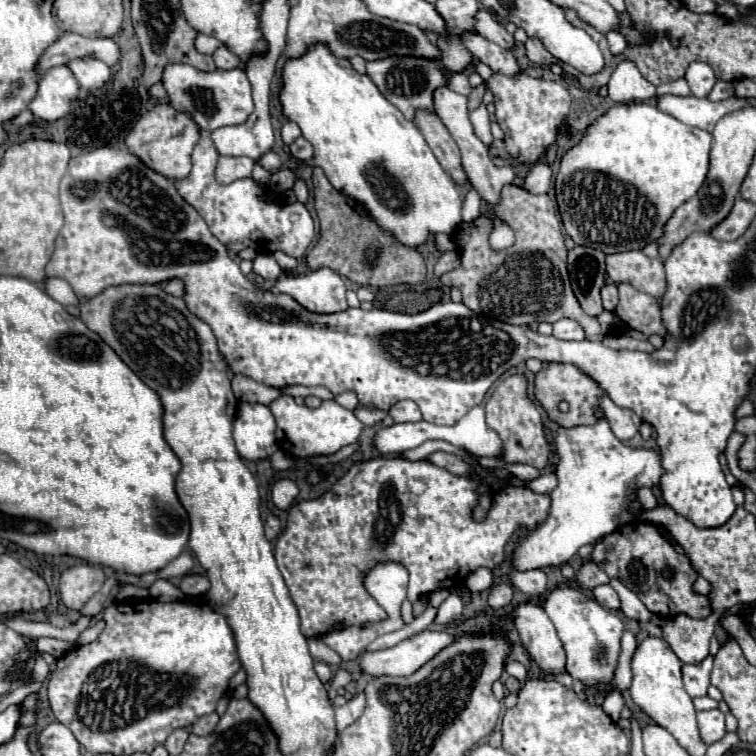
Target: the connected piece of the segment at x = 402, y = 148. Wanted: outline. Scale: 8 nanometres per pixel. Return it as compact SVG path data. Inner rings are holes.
M322 43L312 45L298 59L288 59L286 67L282 69L280 101L284 115L298 123L302 135L314 145L312 165L318 165L326 173L334 189L360 201L368 209L370 217L374 217L382 229L390 229L390 233L394 233L402 245L418 249L432 235L450 235L462 223L460 191L456 189L452 177L440 167L438 159L424 141L424 135L394 105L390 105L390 101L382 97L368 75L356 73L348 59L334 57Z

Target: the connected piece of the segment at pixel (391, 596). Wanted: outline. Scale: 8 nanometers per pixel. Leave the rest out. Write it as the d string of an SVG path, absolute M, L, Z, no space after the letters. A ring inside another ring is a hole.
M392 561L376 565L376 567L366 575L364 585L366 585L368 593L388 611L388 615L392 615L394 609L396 609L396 613L400 615L400 605L402 605L402 601L406 599L406 585L408 585L408 571L406 571L402 565L392 563Z

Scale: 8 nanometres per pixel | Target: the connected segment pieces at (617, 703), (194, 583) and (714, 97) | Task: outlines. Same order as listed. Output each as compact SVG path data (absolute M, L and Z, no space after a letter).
M612 689L612 691L606 695L602 709L610 715L612 721L618 721L618 719L620 719L620 711L622 711L624 705L626 705L626 701L624 701L622 693L620 693L618 689Z
M184 575L180 581L180 589L186 595L204 595L210 589L210 581L204 575Z
M716 83L714 89L710 91L708 99L710 99L710 101L722 101L722 99L728 99L728 97L732 97L732 95L734 95L732 83Z

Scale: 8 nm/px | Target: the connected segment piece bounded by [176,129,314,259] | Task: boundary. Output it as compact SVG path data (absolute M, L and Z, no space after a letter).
M202 129L202 137L192 153L192 171L186 179L176 181L176 191L204 217L212 235L226 245L230 253L238 253L246 247L260 249L260 253L282 251L290 257L304 257L304 251L314 239L314 221L304 203L276 203L276 197L268 197L268 191L262 193L262 187L246 177L230 185L220 185L214 179L218 153L210 141L210 131Z

